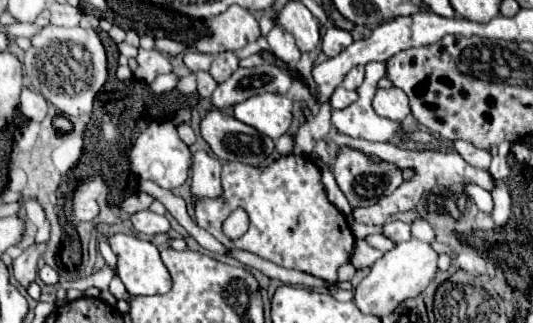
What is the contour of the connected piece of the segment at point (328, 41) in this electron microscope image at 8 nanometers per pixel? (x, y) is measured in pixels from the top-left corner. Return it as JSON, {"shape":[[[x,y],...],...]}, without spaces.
{"shape":[[[329,26],[327,32],[323,34],[323,52],[333,58],[337,56],[339,52],[343,52],[347,46],[353,44],[353,36],[345,30],[339,30],[335,26]]]}

